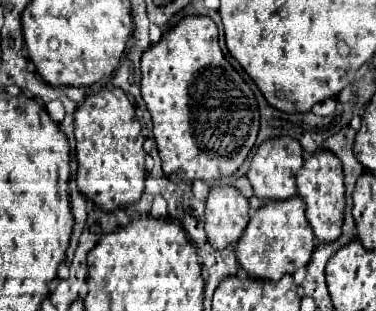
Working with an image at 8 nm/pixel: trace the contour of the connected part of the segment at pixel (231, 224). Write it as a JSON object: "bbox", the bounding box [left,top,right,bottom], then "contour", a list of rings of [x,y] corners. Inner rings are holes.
{"bbox":[205,186,249,250],"contour":[[[213,186],[205,204],[205,234],[215,250],[233,246],[249,222],[249,202],[235,186]]]}

